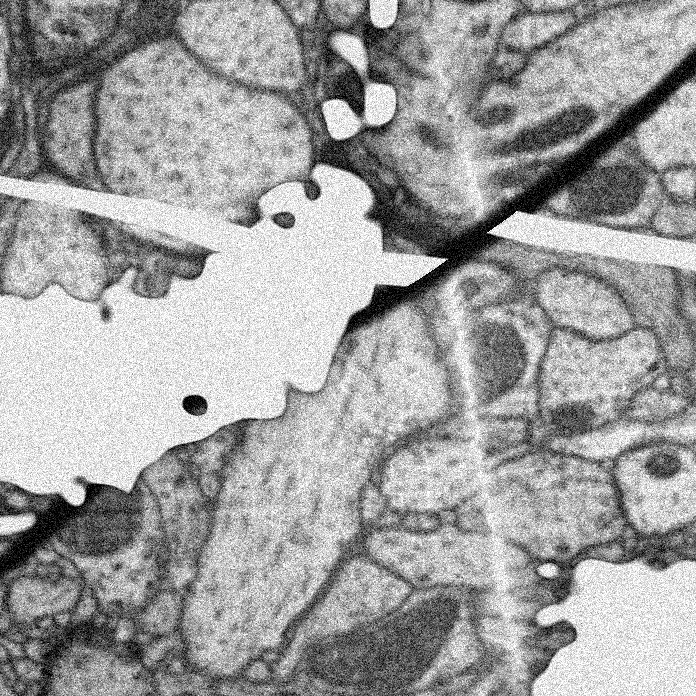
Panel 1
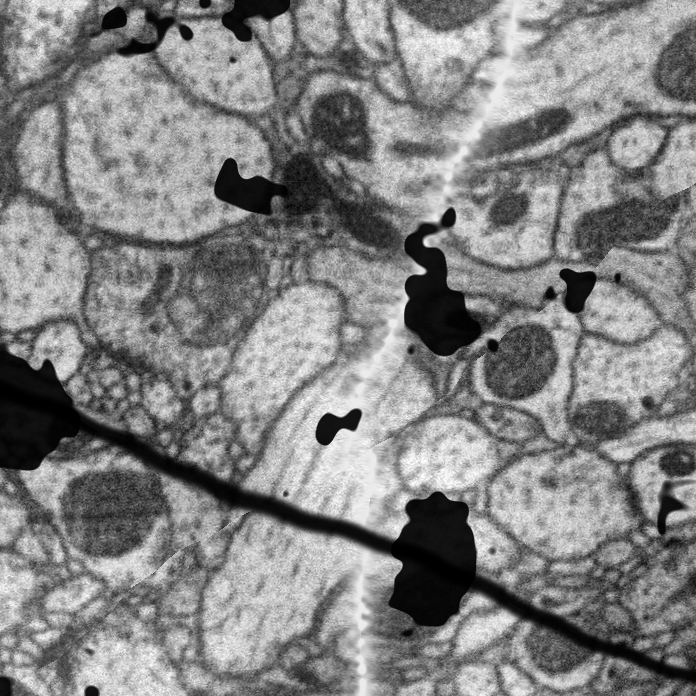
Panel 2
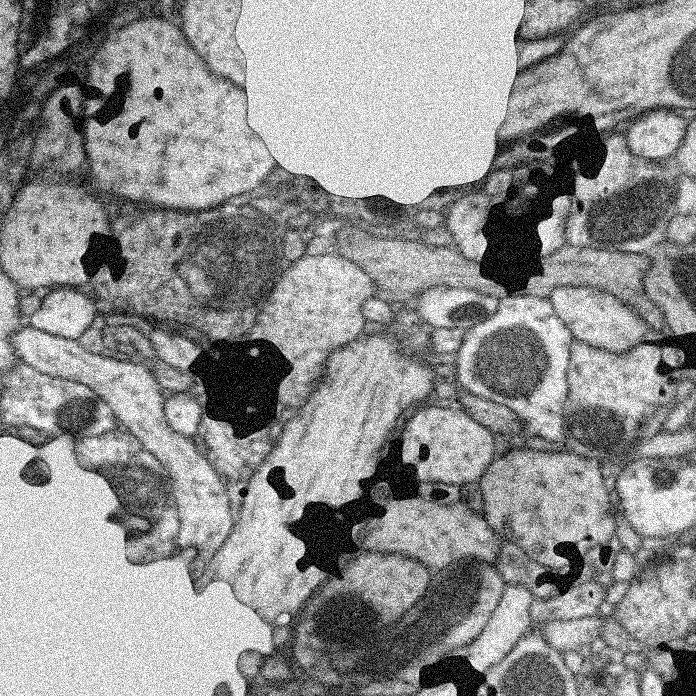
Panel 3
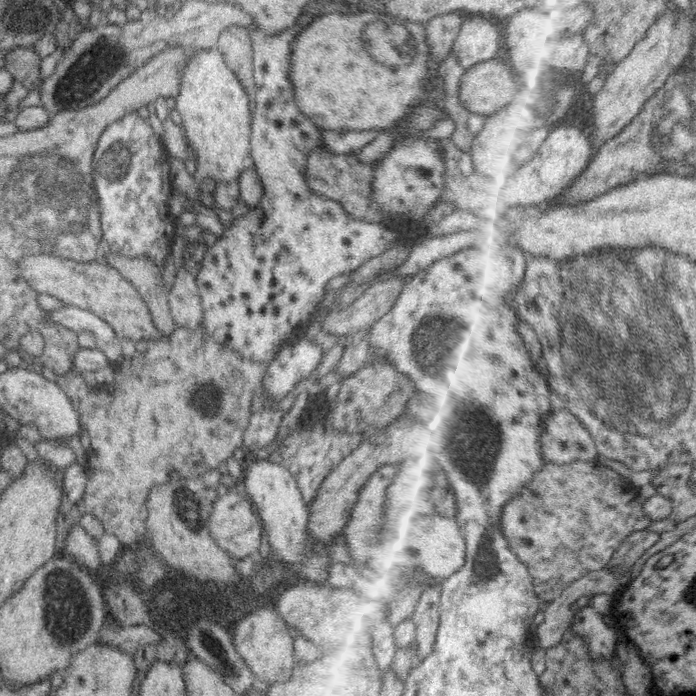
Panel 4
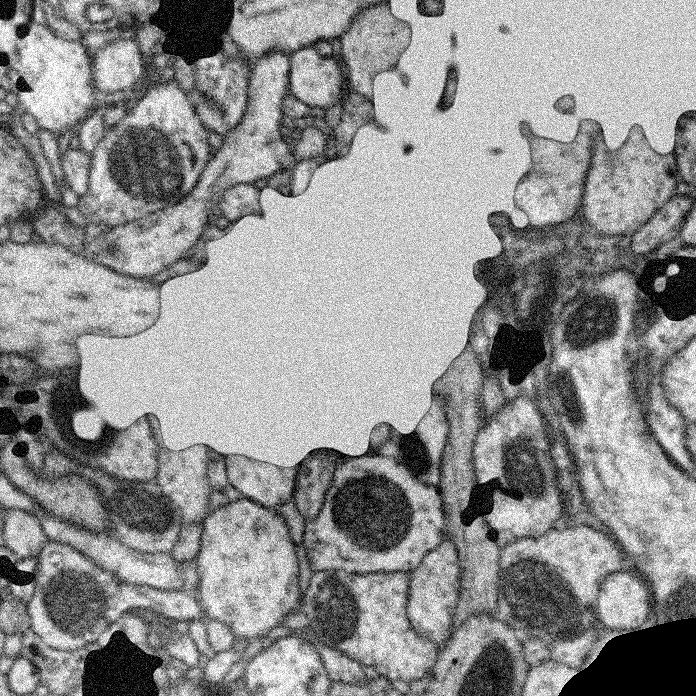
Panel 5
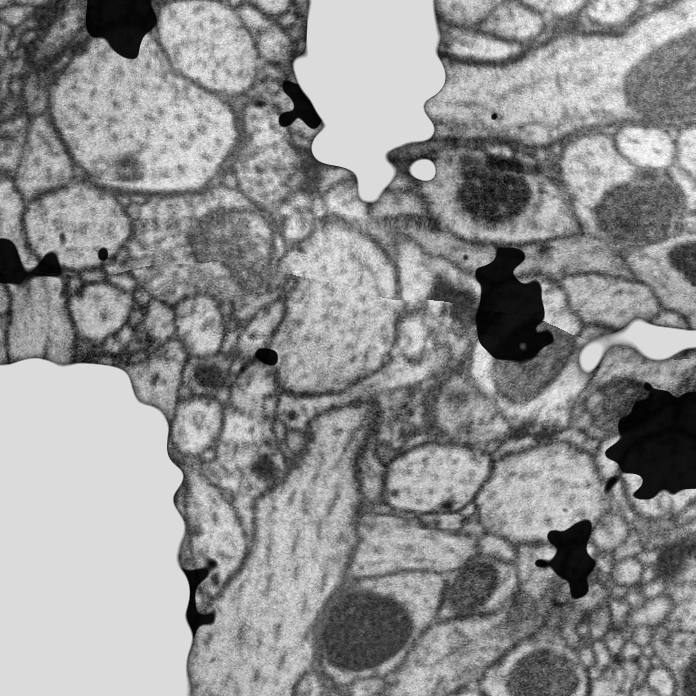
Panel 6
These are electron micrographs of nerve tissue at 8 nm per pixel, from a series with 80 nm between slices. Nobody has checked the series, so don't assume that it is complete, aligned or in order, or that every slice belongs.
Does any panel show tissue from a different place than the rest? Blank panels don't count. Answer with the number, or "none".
4

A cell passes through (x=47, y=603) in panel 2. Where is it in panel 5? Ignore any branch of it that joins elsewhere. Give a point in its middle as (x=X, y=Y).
(x=75, y=164)

